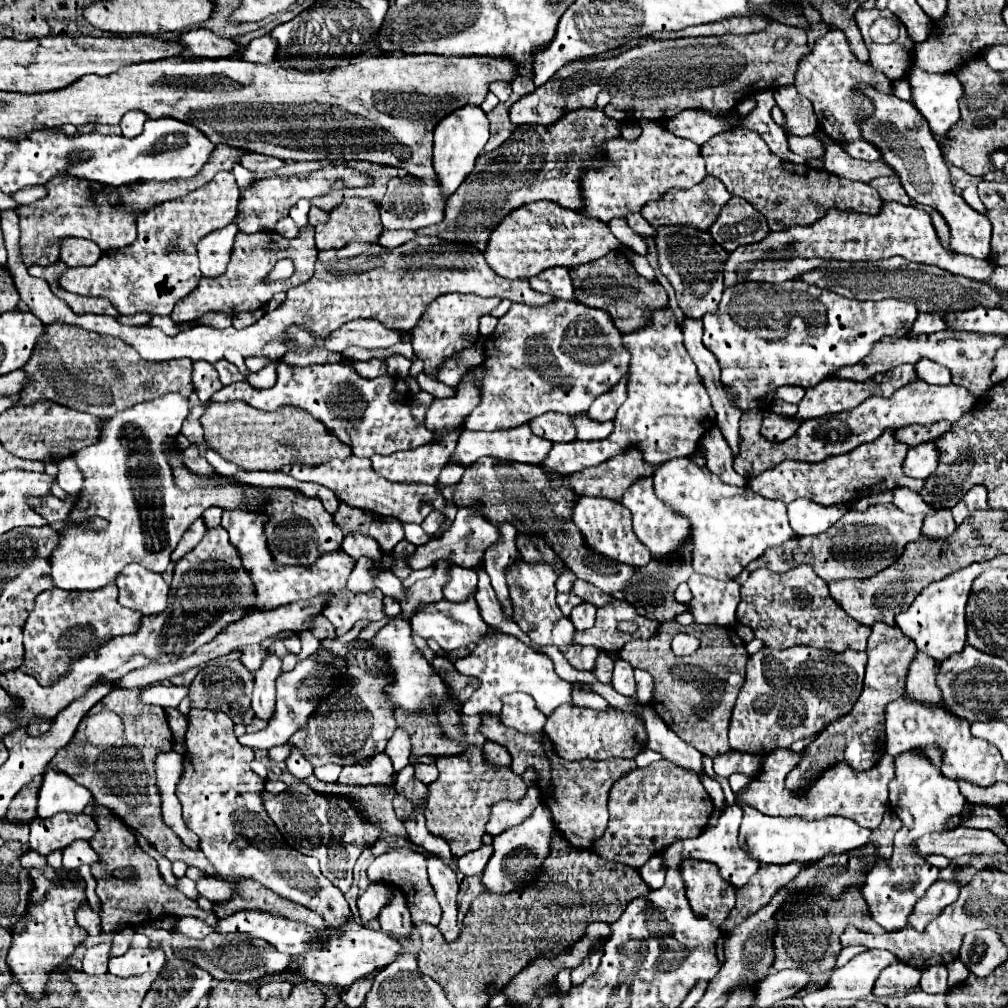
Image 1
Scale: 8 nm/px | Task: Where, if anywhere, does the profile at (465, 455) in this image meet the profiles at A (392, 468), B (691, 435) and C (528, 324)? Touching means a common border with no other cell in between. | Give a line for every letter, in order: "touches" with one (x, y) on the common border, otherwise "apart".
A: touches (455, 446)
B: touches (545, 454)
C: touches (493, 430)

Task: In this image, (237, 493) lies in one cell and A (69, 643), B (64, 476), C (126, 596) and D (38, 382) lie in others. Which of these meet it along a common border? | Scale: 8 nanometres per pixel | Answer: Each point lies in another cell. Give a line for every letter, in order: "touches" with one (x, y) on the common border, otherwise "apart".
A: touches (82, 590)
B: touches (80, 474)
C: touches (137, 564)
D: touches (146, 401)

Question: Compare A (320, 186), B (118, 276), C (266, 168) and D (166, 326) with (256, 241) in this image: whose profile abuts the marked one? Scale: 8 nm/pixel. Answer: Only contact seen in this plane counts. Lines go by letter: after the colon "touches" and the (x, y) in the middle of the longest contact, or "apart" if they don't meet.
A: touches (255, 233)
B: touches (186, 295)
C: apart
D: touches (175, 320)

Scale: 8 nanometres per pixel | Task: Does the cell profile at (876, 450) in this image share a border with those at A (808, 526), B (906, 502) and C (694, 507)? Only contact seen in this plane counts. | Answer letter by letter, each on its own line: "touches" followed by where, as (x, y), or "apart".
A: touches (820, 503)
B: touches (907, 487)
C: touches (766, 497)

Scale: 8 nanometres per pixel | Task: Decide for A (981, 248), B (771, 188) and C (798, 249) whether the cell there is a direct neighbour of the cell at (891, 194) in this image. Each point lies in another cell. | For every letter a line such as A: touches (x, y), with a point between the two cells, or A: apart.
A: touches (904, 189)
B: touches (876, 192)
C: touches (898, 203)

